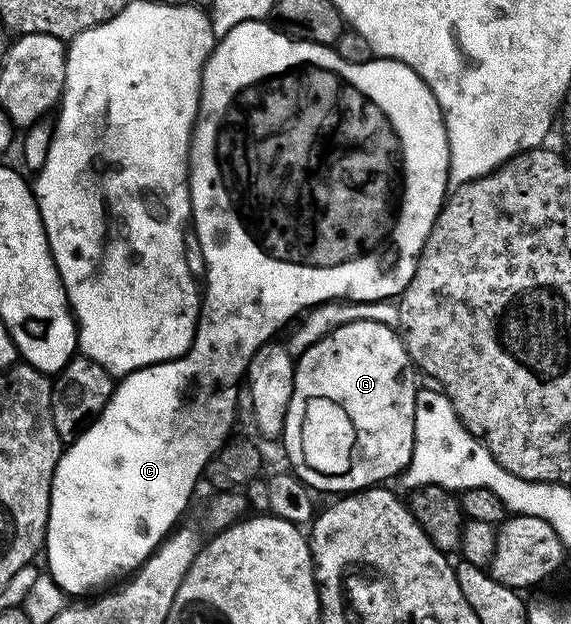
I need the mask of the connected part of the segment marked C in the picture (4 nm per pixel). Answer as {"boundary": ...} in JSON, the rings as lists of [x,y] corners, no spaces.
{"boundary":[[[268,21],[239,23],[212,48],[204,65],[204,76],[200,78],[200,108],[196,123],[192,126],[192,143],[188,147],[188,188],[192,194],[190,219],[193,224],[196,222],[194,234],[202,245],[208,270],[208,288],[204,287],[202,291],[196,335],[184,355],[123,376],[115,384],[110,401],[100,416],[63,448],[52,478],[48,528],[42,551],[45,556],[48,554],[47,574],[52,576],[65,596],[87,596],[84,595],[87,591],[95,587],[107,588],[111,579],[135,572],[181,522],[180,514],[187,509],[196,482],[201,482],[204,467],[233,434],[237,422],[237,399],[248,363],[256,351],[275,336],[272,335],[275,331],[282,330],[288,322],[291,324],[301,313],[319,307],[321,303],[355,301],[373,305],[379,299],[395,300],[404,292],[406,285],[410,285],[410,277],[414,277],[420,251],[450,191],[448,134],[444,114],[422,77],[418,77],[418,73],[406,64],[399,63],[397,59],[379,57],[368,57],[365,63],[351,63],[332,50],[336,49],[322,43],[294,39]]]}

